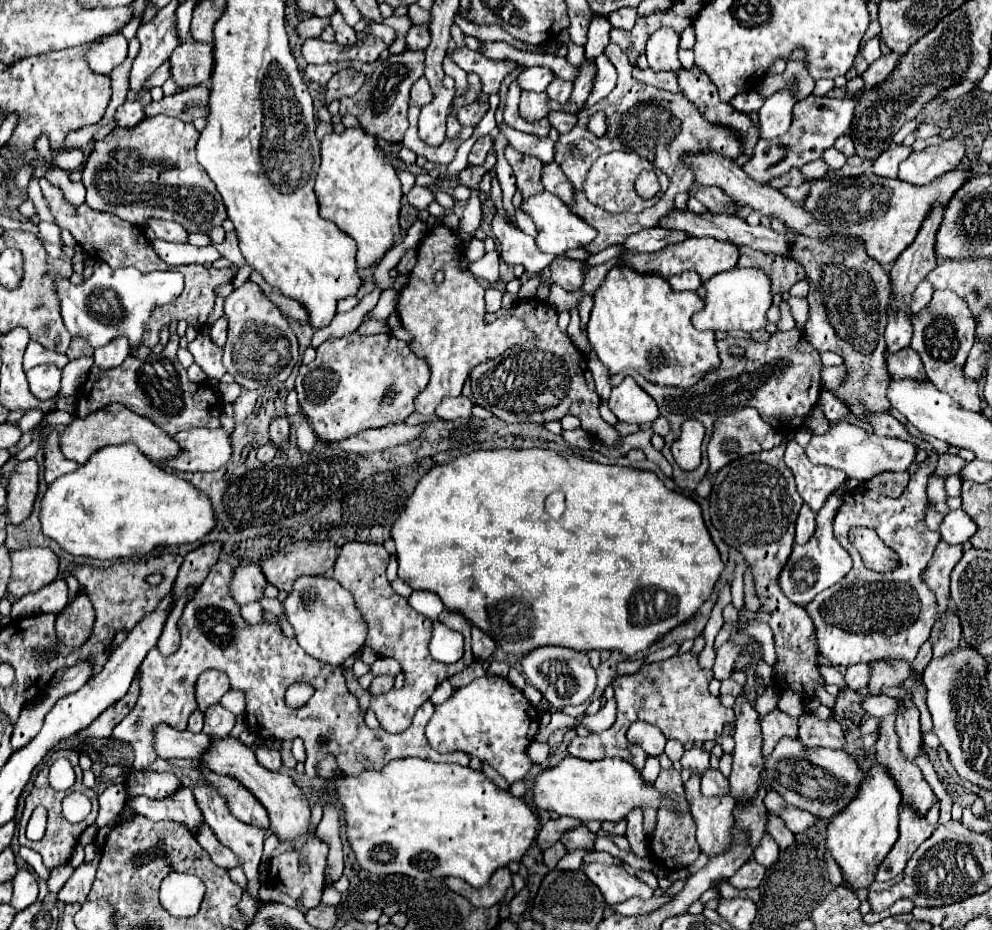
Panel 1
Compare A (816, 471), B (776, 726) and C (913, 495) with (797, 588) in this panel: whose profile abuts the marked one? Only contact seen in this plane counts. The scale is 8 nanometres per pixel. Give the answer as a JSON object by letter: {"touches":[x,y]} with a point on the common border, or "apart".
{"A":{"touches":[828,496]},"B":"apart","C":{"touches":[842,546]}}

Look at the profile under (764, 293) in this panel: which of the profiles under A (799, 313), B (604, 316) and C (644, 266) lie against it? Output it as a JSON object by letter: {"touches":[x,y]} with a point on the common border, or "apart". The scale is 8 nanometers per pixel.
{"A":"apart","B":{"touches":[692,323]},"C":{"touches":[719,272]}}

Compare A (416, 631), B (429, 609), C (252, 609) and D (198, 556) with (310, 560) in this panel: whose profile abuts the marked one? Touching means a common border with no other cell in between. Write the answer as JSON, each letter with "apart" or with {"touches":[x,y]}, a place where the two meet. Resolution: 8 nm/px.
{"A":{"touches":[332,568]},"B":"apart","C":"apart","D":"apart"}

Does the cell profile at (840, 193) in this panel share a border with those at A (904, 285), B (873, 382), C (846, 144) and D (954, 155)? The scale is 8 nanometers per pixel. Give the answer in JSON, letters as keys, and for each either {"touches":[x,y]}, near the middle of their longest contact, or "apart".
{"A":{"touches":[916,233]},"B":{"touches":[873,258]},"C":"apart","D":{"touches":[929,182]}}

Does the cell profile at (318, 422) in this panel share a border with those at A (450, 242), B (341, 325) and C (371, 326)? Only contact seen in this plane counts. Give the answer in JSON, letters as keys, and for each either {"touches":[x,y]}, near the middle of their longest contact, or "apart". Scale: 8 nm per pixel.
{"A":{"touches":[429,374]},"B":{"touches":[335,338]},"C":{"touches":[371,334]}}

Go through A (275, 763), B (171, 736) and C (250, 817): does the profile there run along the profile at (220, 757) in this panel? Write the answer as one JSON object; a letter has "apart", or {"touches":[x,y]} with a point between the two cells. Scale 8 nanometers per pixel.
{"A":{"touches":[262,765]},"B":{"touches":[205,748]},"C":{"touches":[245,787]}}

